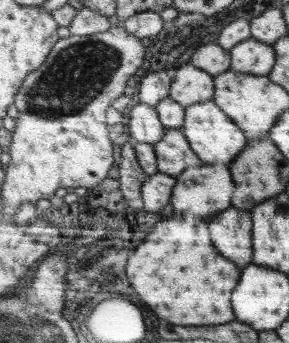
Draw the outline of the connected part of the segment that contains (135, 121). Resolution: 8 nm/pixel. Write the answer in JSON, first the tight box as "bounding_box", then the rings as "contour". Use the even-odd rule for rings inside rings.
{"bounding_box":[128,104,166,144],"contour":[[[138,104],[130,113],[128,133],[133,142],[156,144],[165,135],[166,127],[159,120],[159,112],[154,106]]]}

